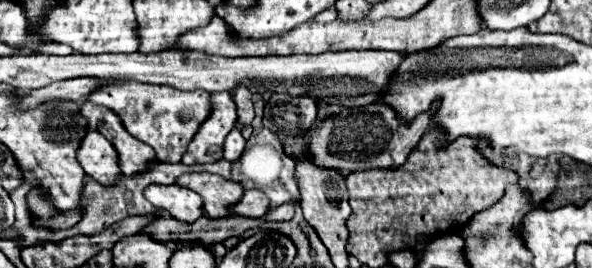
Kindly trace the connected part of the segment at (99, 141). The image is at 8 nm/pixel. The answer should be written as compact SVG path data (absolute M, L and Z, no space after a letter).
M87 131L81 147L77 149L77 159L85 173L103 185L113 185L121 173L117 167L115 147L97 131Z

